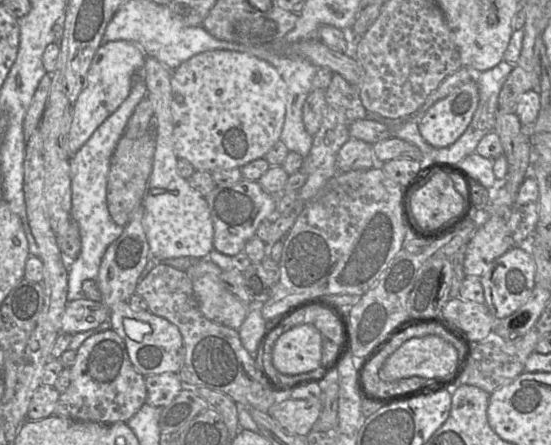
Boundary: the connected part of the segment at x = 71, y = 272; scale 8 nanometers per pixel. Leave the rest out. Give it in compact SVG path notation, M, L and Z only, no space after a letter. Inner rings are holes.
M145 79L133 82L128 97L108 116L93 132L90 138L70 158L71 178L71 216L79 227L81 249L78 257L70 261L68 270L68 301L84 298L82 283L85 280L96 280L99 267L107 247L123 233L124 227L116 224L108 211L106 187L111 156L126 129L128 120L136 105L147 94Z

